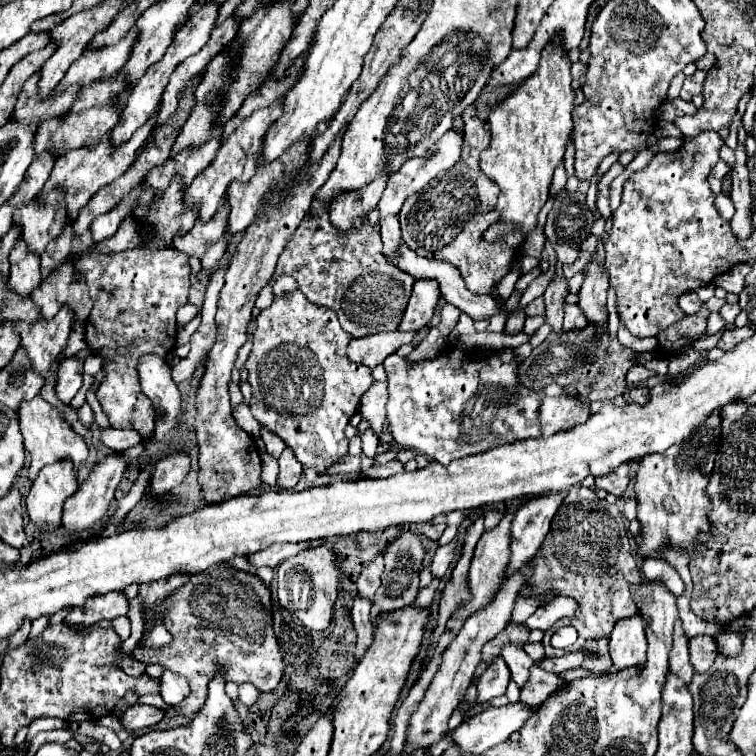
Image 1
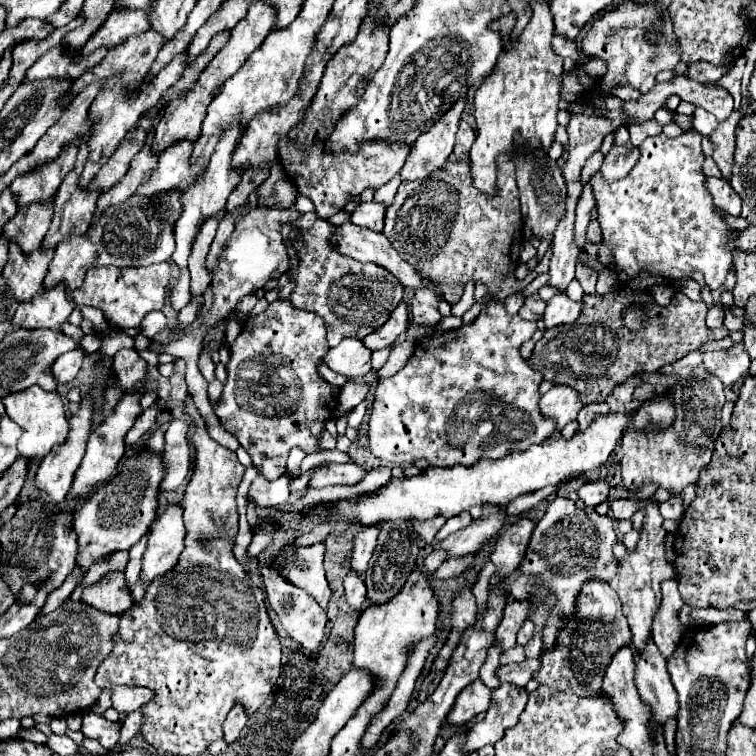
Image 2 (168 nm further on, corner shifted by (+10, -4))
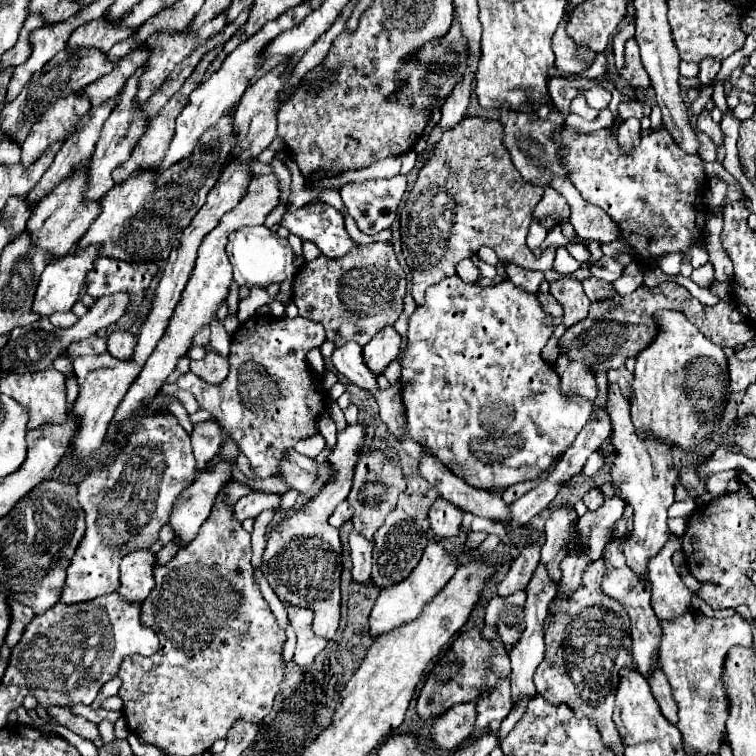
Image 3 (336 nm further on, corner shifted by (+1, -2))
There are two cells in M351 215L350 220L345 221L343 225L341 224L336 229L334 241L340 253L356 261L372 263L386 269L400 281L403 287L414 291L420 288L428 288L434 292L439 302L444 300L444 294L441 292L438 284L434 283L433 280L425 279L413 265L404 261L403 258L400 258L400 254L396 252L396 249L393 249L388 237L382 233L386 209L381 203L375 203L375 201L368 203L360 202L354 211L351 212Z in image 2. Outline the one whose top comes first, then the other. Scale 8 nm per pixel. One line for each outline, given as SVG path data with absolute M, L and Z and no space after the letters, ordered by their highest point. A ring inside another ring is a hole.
M375 201L360 202L351 215L350 222L354 225L380 233L383 230L386 209L381 203Z
M348 220L345 221L343 225L341 224L337 227L334 241L340 253L343 253L345 256L351 257L356 261L361 261L362 263L378 265L389 271L389 273L392 273L403 287L414 291L420 288L428 288L434 292L439 302L444 300L444 294L441 292L441 288L438 287L438 284L434 283L433 280L425 279L413 265L410 265L410 263L404 261L403 258L400 258L400 254L396 252L396 249L393 249L392 243L389 241L388 237L384 236L384 233L378 233L365 227L359 227L359 225L354 225L354 223Z

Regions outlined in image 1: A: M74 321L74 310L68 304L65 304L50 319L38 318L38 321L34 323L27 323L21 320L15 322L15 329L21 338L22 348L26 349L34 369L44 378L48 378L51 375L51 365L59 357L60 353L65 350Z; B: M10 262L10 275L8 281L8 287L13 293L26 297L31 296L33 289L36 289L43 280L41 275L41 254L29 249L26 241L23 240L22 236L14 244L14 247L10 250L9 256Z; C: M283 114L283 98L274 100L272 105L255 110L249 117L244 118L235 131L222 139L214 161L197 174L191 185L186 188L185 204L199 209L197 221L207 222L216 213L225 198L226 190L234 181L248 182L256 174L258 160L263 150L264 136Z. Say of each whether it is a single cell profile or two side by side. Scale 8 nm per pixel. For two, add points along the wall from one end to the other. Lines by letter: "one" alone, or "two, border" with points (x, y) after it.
A: one
B: one
C: one

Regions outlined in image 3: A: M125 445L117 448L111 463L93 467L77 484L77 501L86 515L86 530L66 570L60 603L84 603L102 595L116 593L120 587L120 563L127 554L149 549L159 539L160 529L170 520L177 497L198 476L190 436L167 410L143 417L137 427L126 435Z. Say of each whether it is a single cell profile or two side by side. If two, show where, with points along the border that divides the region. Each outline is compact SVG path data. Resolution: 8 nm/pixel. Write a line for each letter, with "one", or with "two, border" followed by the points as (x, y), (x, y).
A: one

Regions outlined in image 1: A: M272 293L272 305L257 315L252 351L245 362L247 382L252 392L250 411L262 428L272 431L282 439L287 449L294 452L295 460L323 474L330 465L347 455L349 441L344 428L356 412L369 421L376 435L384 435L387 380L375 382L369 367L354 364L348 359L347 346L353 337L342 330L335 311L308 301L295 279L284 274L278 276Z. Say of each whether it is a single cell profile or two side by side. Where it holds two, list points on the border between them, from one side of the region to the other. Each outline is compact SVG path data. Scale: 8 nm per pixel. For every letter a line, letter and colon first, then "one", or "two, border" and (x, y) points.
A: two, border (374, 381), (361, 394), (357, 411)

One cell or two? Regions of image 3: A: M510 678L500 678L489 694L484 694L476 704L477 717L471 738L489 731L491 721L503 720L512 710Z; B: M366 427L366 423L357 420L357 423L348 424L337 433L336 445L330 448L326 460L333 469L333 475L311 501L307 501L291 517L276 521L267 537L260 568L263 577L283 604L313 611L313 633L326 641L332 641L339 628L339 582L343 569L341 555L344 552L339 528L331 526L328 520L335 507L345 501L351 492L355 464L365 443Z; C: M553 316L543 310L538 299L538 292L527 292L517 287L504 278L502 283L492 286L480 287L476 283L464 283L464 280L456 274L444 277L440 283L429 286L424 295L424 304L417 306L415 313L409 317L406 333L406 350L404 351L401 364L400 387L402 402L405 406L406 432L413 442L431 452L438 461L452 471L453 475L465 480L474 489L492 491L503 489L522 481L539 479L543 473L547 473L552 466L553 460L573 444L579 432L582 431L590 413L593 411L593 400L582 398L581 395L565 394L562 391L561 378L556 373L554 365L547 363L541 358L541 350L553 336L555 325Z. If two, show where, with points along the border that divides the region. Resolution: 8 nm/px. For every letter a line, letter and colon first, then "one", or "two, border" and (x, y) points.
A: one
B: one
C: one

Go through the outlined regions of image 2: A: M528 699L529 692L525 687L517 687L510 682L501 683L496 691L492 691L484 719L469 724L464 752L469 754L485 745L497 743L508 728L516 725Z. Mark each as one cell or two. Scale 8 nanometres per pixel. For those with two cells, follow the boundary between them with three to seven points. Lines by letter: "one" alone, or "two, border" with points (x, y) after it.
A: one

